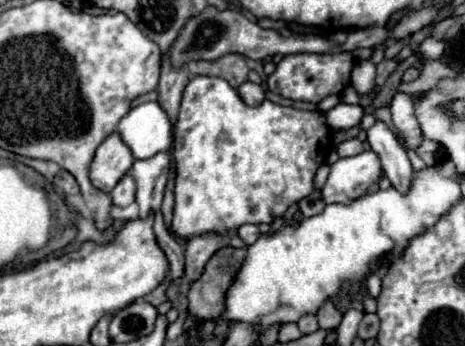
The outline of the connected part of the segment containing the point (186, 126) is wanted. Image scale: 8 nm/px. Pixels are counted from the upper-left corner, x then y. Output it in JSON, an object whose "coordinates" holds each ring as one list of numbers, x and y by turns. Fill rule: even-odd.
{"coordinates":[[196,76,188,82,186,90,184,90,184,96,182,96,182,104,180,104,180,112,178,112,178,120,176,120,176,130,174,130,174,150,172,150,172,156,174,156,174,162,176,162,176,186,174,186,174,216,172,216,172,224,170,224,170,230,180,236,180,238,192,238,192,236,202,236,202,234,234,234,238,232,240,226,244,224,262,224,262,222,268,222,272,224,276,218,282,218,284,212,300,202,302,198,306,198,314,186,312,186,312,180,314,180,314,172,318,170,320,164,326,162,326,156,332,148,332,132,326,124,326,116,324,112,320,110,296,110,296,108,290,108,290,106,278,106,278,104,272,104,270,100,266,100,264,104,260,106,246,106,238,92,224,80,224,78,216,78,216,76]]}

